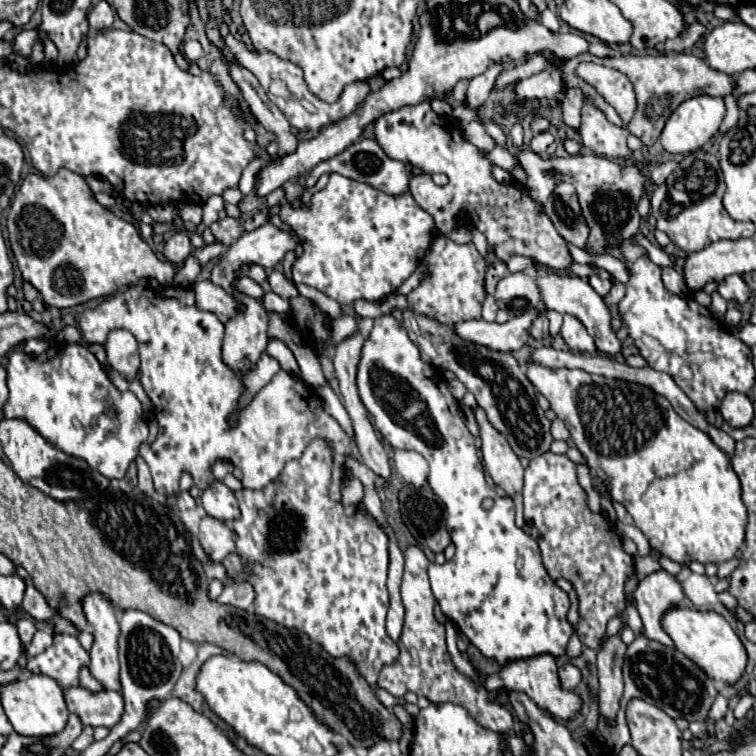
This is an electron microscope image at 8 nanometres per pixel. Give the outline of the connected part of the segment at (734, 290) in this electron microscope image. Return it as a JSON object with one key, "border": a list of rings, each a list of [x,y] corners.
{"border":[[[728,276],[718,284],[718,294],[726,300],[736,300],[740,304],[746,304],[752,296],[752,288],[744,282],[742,276]]]}

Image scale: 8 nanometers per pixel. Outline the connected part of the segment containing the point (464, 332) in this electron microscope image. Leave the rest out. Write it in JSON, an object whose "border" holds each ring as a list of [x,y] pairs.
{"border":[[[522,314],[510,318],[506,324],[486,322],[486,320],[466,320],[454,324],[454,334],[466,342],[486,346],[494,352],[516,352],[528,340],[528,328],[534,314]]]}

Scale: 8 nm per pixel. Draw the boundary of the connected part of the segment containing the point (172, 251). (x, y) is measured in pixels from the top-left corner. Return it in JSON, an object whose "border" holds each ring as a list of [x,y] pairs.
{"border":[[[176,232],[164,246],[164,256],[174,264],[184,262],[190,256],[190,252],[192,252],[192,242],[186,232]]]}

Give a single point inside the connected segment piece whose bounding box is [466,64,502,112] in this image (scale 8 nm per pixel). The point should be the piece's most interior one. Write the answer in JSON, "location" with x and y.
{"location":[478,90]}

